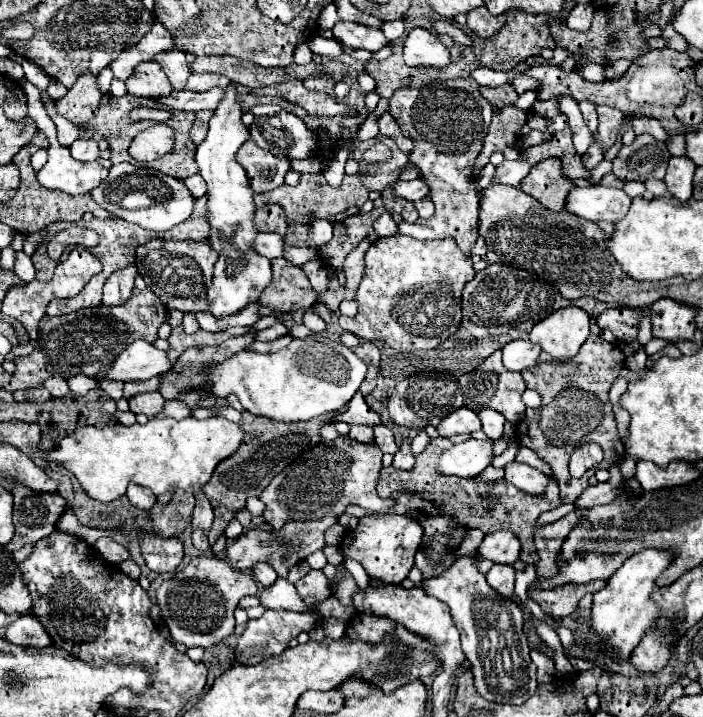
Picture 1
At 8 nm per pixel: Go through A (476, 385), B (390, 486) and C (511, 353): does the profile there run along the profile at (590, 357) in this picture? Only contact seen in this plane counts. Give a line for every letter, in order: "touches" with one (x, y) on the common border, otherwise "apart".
A: touches (524, 380)
B: touches (556, 479)
C: touches (533, 365)

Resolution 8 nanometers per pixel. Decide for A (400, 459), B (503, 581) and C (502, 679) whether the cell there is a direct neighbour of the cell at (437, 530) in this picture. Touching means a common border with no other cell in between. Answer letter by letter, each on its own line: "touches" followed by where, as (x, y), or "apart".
A: apart
B: apart
C: touches (442, 572)

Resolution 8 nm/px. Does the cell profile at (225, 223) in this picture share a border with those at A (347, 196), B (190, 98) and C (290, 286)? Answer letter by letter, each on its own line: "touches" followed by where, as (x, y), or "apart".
A: touches (254, 200)
B: touches (221, 99)
C: touches (271, 281)

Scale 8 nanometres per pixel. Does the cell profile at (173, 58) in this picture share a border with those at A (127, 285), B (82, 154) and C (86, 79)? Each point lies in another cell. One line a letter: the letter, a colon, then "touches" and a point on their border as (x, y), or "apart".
A: apart
B: apart
C: apart

